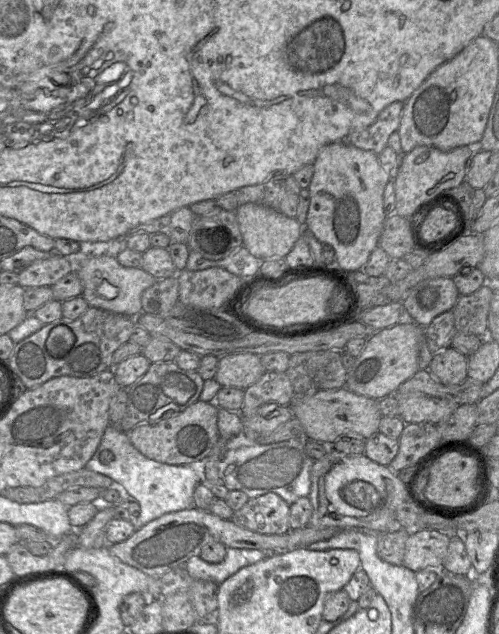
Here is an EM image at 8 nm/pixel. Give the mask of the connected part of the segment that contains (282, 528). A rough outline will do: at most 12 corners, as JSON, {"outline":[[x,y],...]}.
{"outline":[[276,493],[250,498],[232,520],[264,535],[285,534],[290,505]]}

